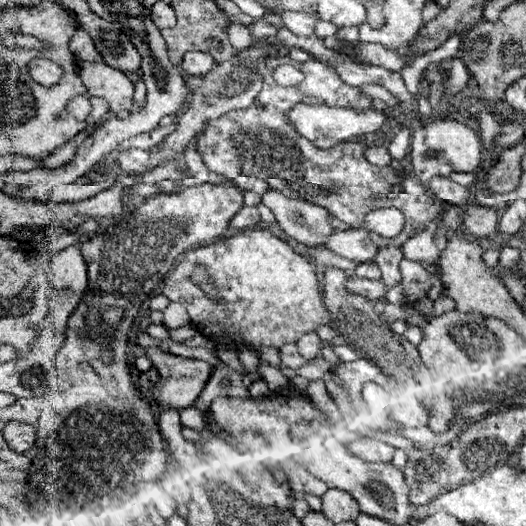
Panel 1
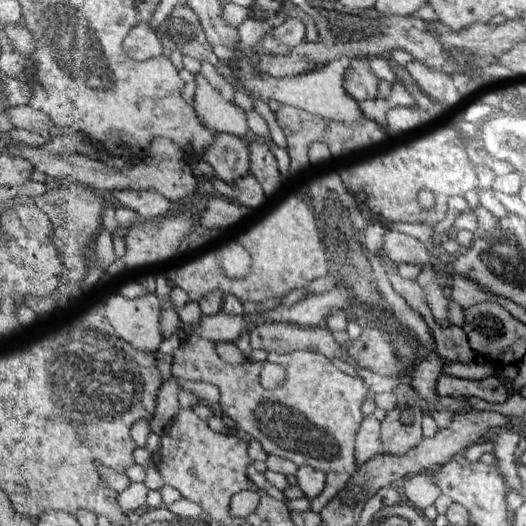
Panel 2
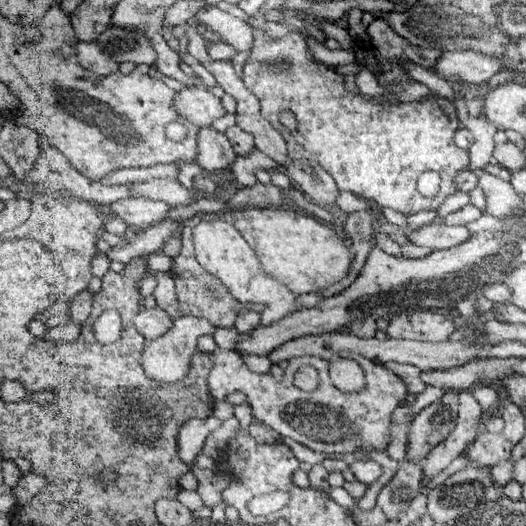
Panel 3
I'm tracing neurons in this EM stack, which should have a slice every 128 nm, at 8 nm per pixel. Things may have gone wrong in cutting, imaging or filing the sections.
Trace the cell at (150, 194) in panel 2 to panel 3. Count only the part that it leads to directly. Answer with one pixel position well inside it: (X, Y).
(140, 213)

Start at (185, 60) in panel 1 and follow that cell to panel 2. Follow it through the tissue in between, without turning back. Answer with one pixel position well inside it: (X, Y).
(291, 33)

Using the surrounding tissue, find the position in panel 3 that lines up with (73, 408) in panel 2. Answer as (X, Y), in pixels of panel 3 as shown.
(119, 456)

